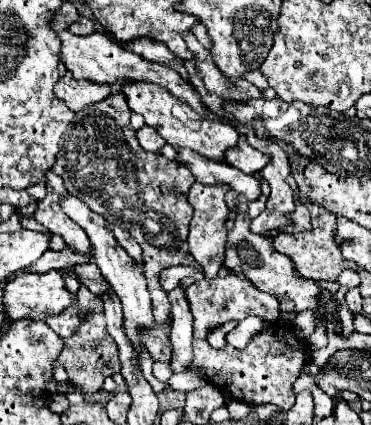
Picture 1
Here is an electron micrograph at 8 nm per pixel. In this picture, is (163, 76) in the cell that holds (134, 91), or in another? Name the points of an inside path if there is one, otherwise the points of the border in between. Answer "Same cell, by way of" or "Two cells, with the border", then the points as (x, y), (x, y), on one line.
Two cells, with the border (117, 87), (122, 82), (128, 80), (153, 82), (162, 88), (166, 88), (176, 98), (187, 101), (198, 114), (215, 117)

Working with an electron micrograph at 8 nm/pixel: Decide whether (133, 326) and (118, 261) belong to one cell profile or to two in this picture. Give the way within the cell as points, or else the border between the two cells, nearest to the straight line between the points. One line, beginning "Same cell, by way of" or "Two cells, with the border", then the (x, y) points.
Same cell, by way of (131, 294)

